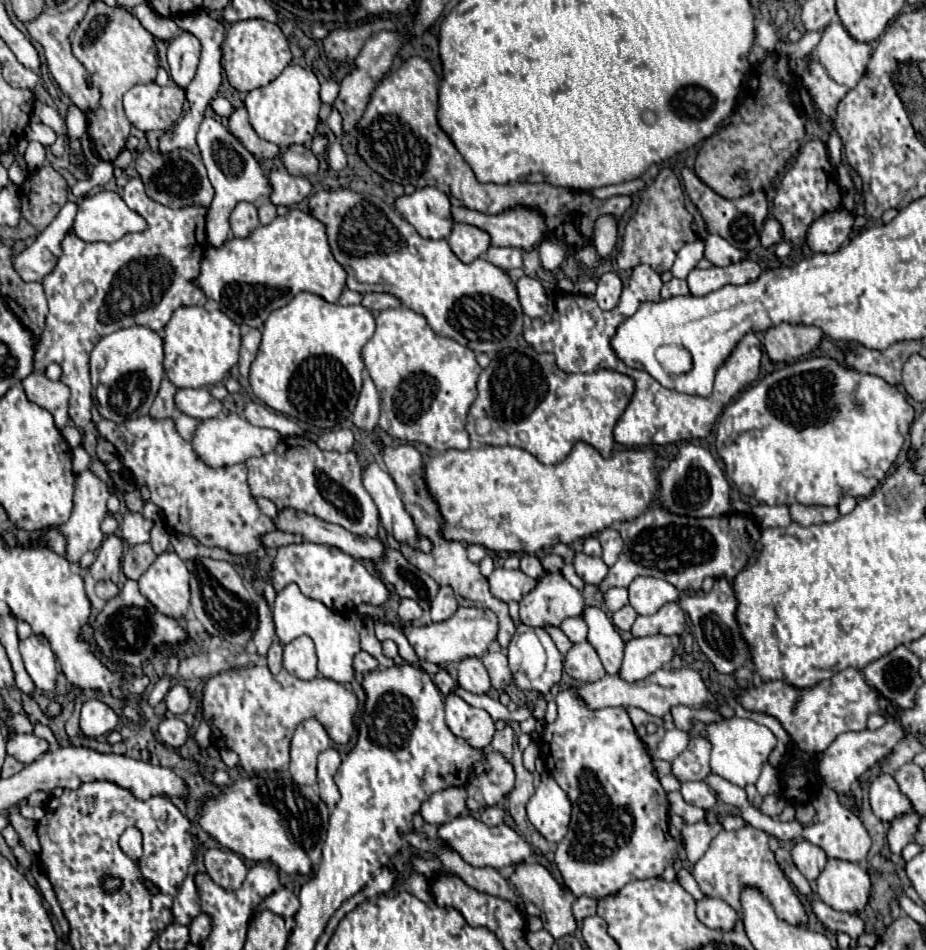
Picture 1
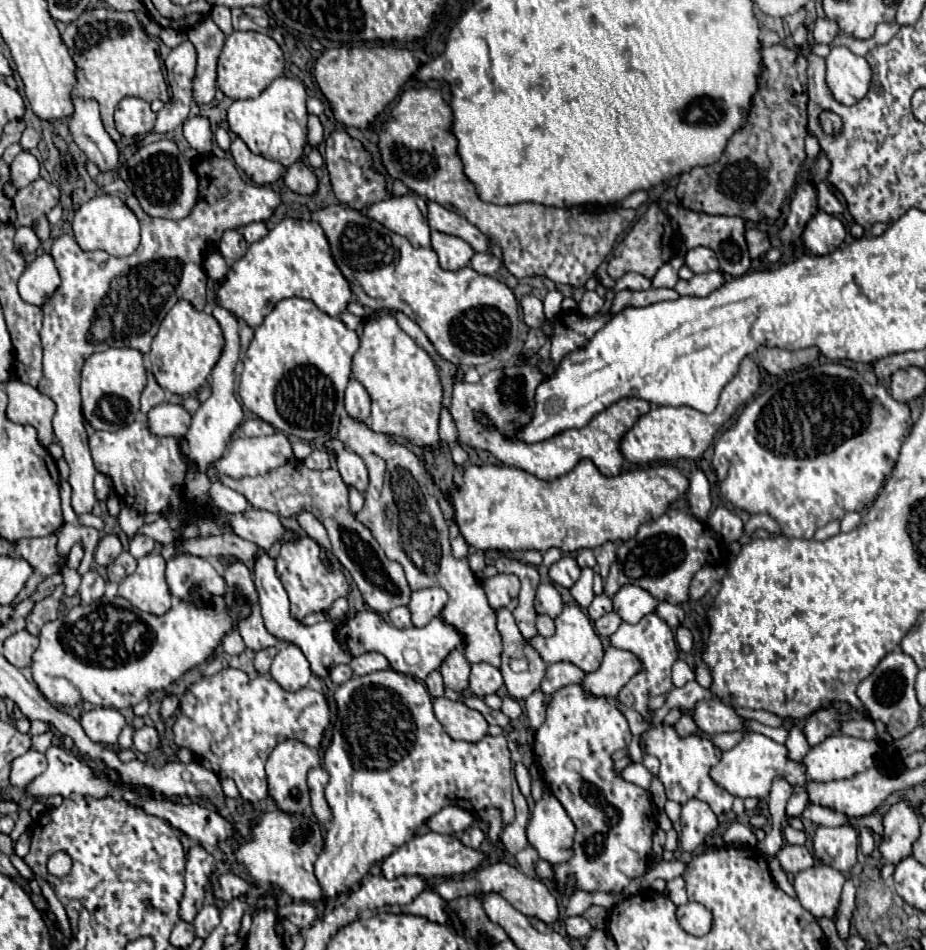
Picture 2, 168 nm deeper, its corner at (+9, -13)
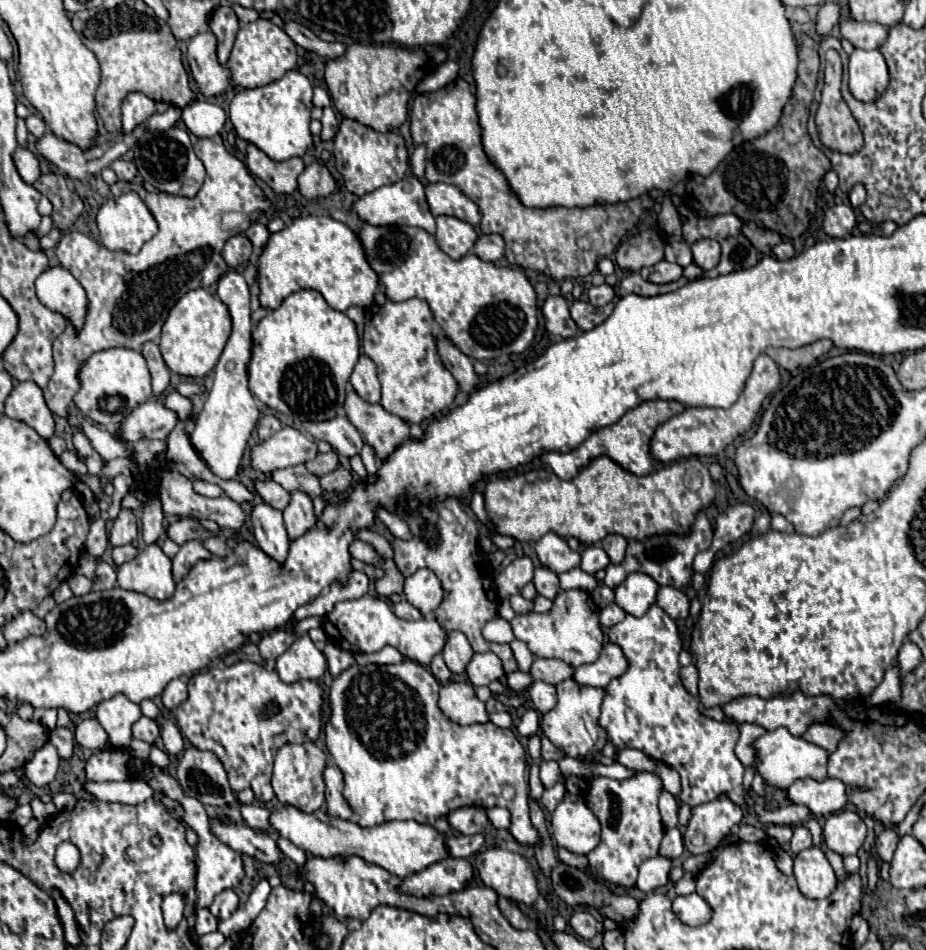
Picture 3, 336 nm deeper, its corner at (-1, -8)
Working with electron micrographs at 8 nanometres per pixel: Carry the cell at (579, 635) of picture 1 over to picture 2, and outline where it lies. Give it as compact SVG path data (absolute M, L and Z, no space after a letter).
M537 615L537 629L543 637L553 637L555 635L555 623L547 615Z

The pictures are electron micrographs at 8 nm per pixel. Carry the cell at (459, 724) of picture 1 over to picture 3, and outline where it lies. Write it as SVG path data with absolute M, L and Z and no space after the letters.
M449 680L439 690L439 708L455 724L469 726L477 722L489 722L485 704L475 696L469 682Z

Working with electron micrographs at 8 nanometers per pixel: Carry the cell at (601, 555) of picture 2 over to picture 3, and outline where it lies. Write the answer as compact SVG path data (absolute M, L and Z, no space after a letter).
M609 534L609 536L605 536L601 540L601 546L607 552L607 556L611 558L611 562L613 564L619 564L623 560L623 556L625 556L627 540L623 536L619 536L619 534Z

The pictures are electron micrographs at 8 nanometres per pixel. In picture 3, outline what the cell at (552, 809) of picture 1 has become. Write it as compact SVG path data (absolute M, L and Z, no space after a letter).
M567 794L563 798L563 802L557 806L557 810L553 812L551 818L553 824L553 840L557 846L563 846L565 850L573 852L573 854L589 854L599 842L601 842L601 824L597 820L597 816L587 808L583 796L571 796Z

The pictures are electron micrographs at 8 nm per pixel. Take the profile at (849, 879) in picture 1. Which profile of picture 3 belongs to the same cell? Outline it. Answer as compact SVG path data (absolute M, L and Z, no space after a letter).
M817 846L795 854L793 874L795 880L799 880L799 890L811 898L827 898L837 886L835 872L823 850Z

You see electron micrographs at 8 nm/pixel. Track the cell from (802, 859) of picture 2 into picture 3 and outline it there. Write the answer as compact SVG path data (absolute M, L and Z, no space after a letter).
M797 826L793 828L793 838L791 838L791 850L801 852L803 848L811 848L811 832L807 830L807 826Z

